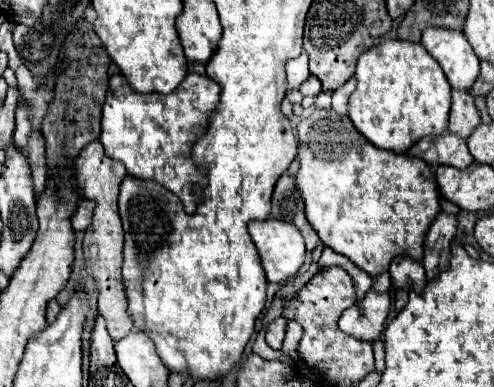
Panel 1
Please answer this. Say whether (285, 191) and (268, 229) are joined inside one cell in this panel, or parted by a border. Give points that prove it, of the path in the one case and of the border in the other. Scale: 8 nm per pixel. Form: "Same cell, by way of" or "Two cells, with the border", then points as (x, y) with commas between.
Two cells, with the border (270, 217), (294, 224), (304, 237), (307, 250)

